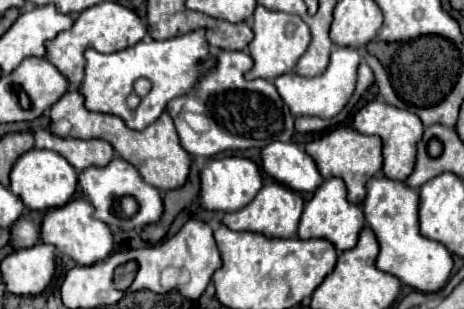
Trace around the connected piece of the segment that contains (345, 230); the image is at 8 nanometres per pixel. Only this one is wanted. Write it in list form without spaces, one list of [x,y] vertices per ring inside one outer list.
[[[326,179],[304,207],[300,227],[298,227],[298,237],[328,239],[330,243],[334,243],[334,247],[338,251],[346,251],[358,243],[358,235],[362,229],[364,229],[364,213],[358,205],[354,205],[346,199],[344,181],[342,179]]]

